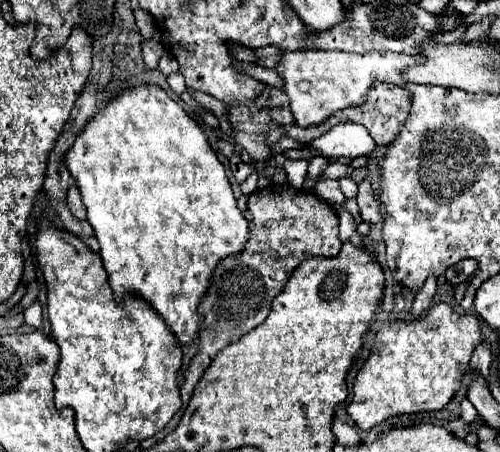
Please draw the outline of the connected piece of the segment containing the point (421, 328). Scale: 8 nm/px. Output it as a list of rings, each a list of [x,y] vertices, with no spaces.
[[[436,303],[430,309],[430,315],[424,321],[416,323],[386,323],[374,341],[374,351],[358,371],[354,381],[354,401],[346,407],[350,419],[362,429],[370,431],[372,427],[388,421],[396,415],[412,415],[422,411],[440,411],[450,399],[458,393],[462,377],[468,373],[468,363],[476,345],[484,341],[480,331],[480,321],[472,315],[456,315],[450,305]]]

